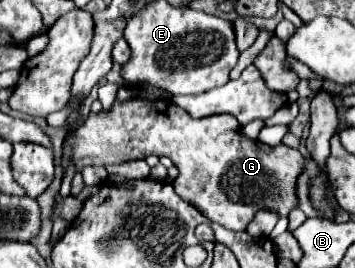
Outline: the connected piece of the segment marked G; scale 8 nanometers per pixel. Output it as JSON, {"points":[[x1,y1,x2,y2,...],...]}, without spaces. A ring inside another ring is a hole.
{"points":[[132,97,124,103,114,103,110,113,106,115,90,113,86,123,76,133,70,133,63,144,64,174,71,163,74,164,77,172,81,172,86,166,122,165,126,161,146,159,148,155,170,157,174,165,180,169,178,185,174,185,174,191,184,201,200,209,200,213,206,219,226,229,244,231,258,211,272,211,278,217,288,217,288,213,298,207,296,181,302,175,306,163,306,159,300,155,298,149,290,149,286,145,268,147,260,141,250,141,240,133,240,125,236,125,234,115,220,113,220,115,194,119,190,113,186,113,182,107,174,105,168,99,148,101,148,99]]}

